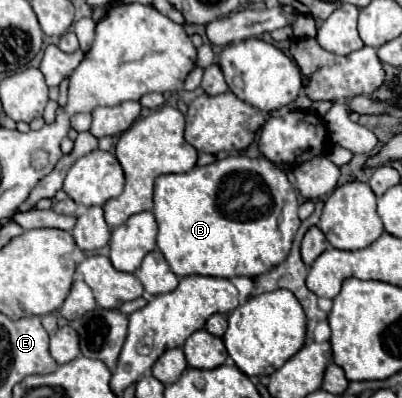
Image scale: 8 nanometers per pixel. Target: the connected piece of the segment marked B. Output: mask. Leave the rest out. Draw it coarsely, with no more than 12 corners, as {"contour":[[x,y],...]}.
{"contour":[[226,157],[154,181],[178,277],[256,277],[300,227],[286,173]]}

